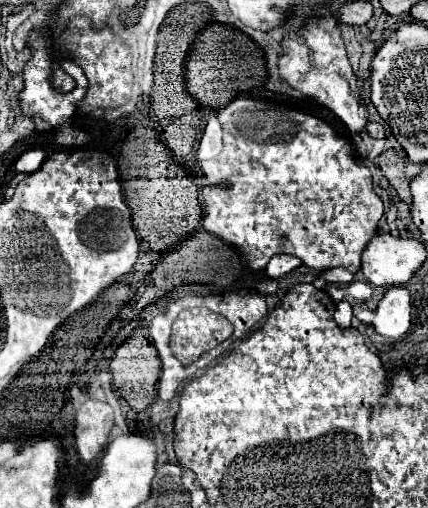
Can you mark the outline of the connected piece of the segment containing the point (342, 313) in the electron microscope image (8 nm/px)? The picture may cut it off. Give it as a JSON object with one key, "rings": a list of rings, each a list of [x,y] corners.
{"rings":[[[343,299],[337,303],[337,309],[335,309],[335,321],[339,327],[347,329],[351,327],[351,317],[353,317],[353,311],[351,311],[351,305]]]}

